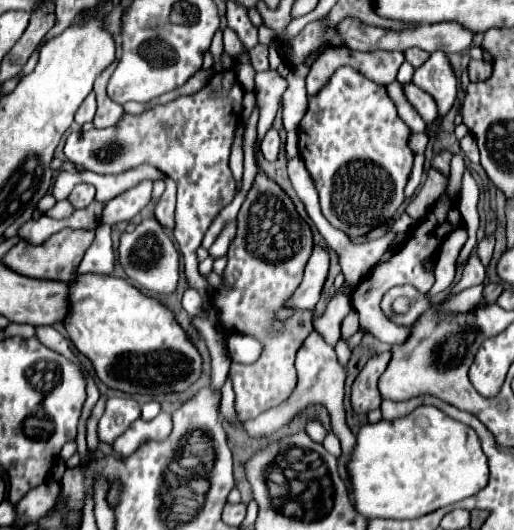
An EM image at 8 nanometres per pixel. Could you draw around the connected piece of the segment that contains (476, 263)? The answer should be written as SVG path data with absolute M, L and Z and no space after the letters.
M471 255L469 261L467 261L467 265L465 265L465 269L463 269L461 281L459 281L457 285L453 285L453 289L445 295L443 301L451 299L453 295L461 293L463 289L469 289L469 287L473 287L473 285L479 285L479 283L483 283L483 281L485 281L485 267L483 267L483 263L479 261L477 255Z

